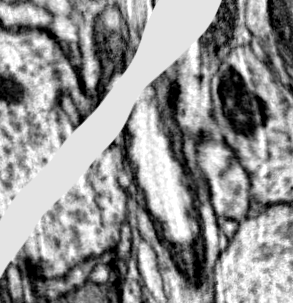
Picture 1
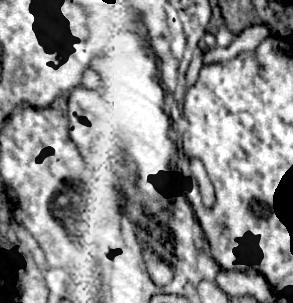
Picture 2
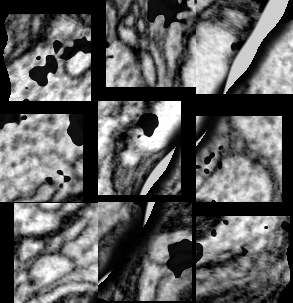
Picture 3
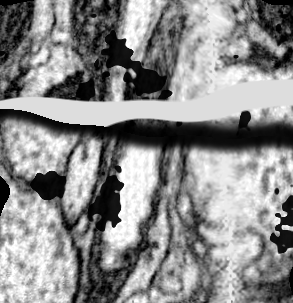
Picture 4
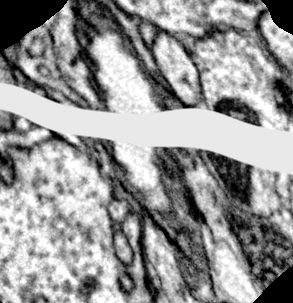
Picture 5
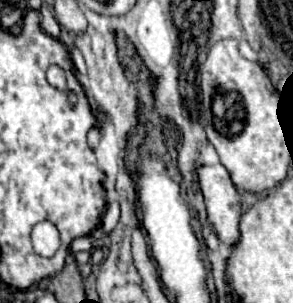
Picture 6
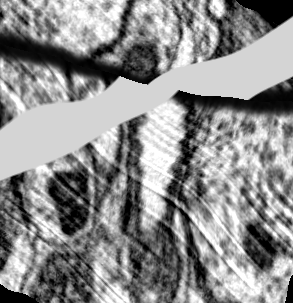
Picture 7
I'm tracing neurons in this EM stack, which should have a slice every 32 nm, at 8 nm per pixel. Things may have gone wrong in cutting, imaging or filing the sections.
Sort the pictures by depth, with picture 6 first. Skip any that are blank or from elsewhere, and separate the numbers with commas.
6, 3, 4, 5, 2, 1, 7

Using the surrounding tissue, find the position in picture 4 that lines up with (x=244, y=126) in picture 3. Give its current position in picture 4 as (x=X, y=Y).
(x=49, y=212)

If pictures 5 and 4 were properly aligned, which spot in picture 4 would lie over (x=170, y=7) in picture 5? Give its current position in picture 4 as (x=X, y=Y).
(x=44, y=232)

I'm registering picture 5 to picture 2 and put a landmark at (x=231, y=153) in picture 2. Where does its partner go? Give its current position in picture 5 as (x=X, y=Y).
(x=79, y=224)

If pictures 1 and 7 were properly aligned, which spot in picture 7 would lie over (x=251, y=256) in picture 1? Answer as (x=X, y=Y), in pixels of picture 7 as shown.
(x=69, y=23)

